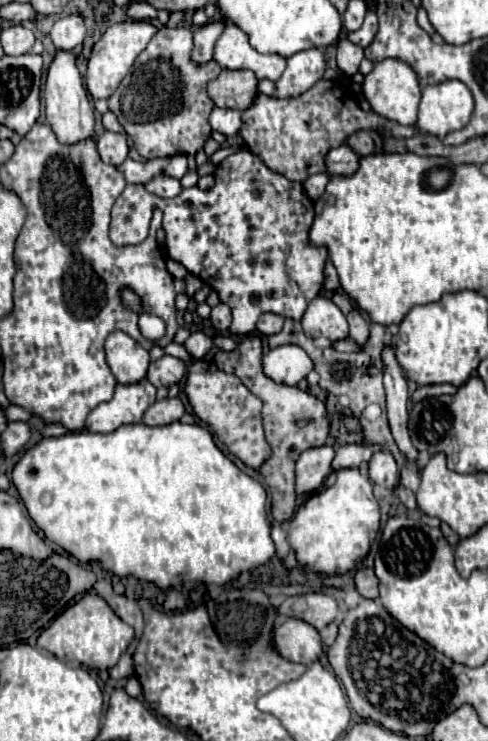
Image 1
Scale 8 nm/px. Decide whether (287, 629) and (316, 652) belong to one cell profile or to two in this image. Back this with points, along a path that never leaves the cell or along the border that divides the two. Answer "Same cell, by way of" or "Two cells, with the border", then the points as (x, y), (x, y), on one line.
Same cell, by way of (304, 637)

